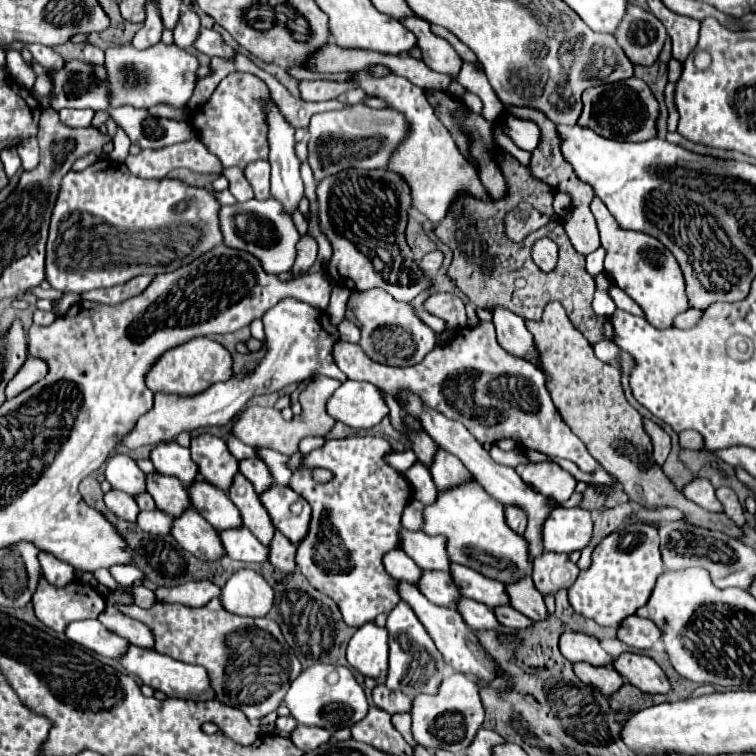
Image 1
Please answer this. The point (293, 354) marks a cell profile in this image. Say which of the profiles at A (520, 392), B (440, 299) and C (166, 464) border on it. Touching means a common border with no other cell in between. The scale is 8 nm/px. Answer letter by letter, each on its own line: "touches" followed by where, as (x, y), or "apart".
A: touches (339, 367)
B: apart
C: touches (168, 440)

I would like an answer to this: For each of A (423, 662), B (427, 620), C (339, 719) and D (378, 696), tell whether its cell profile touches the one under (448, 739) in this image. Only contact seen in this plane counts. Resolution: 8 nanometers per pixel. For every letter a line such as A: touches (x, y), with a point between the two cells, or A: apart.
A: touches (430, 693)
B: touches (463, 673)
C: apart
D: touches (412, 706)

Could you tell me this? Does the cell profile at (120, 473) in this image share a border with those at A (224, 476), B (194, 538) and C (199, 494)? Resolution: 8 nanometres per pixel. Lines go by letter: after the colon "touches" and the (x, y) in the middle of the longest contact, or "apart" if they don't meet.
A: apart
B: apart
C: apart

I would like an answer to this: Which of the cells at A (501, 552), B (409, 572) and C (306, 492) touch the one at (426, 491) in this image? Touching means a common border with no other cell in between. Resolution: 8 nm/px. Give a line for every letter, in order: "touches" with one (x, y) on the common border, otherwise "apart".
A: touches (434, 501)
B: apart
C: touches (408, 484)

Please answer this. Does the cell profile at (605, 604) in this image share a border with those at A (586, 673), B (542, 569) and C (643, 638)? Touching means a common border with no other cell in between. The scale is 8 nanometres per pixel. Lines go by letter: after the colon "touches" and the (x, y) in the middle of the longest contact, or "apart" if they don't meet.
A: apart
B: touches (574, 581)
C: touches (625, 618)

